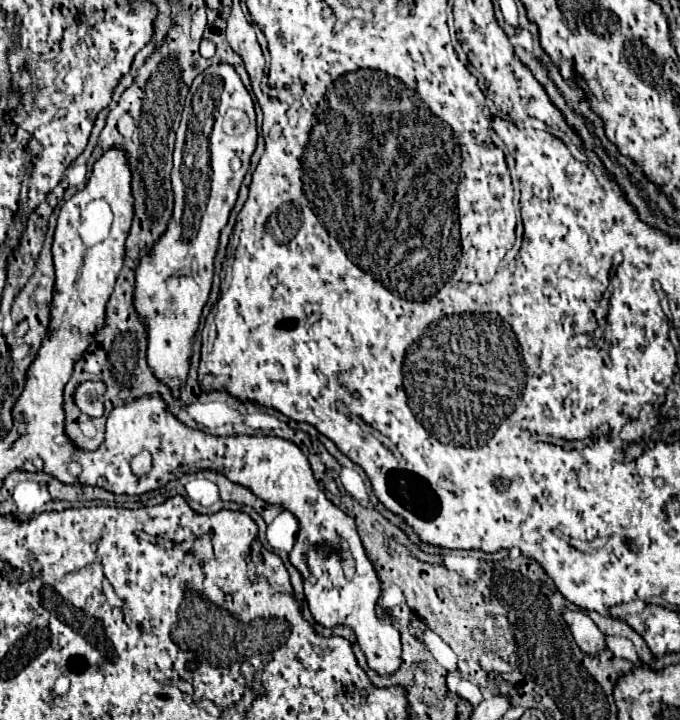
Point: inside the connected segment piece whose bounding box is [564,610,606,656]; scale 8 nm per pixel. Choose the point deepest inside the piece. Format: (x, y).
(586, 633)

